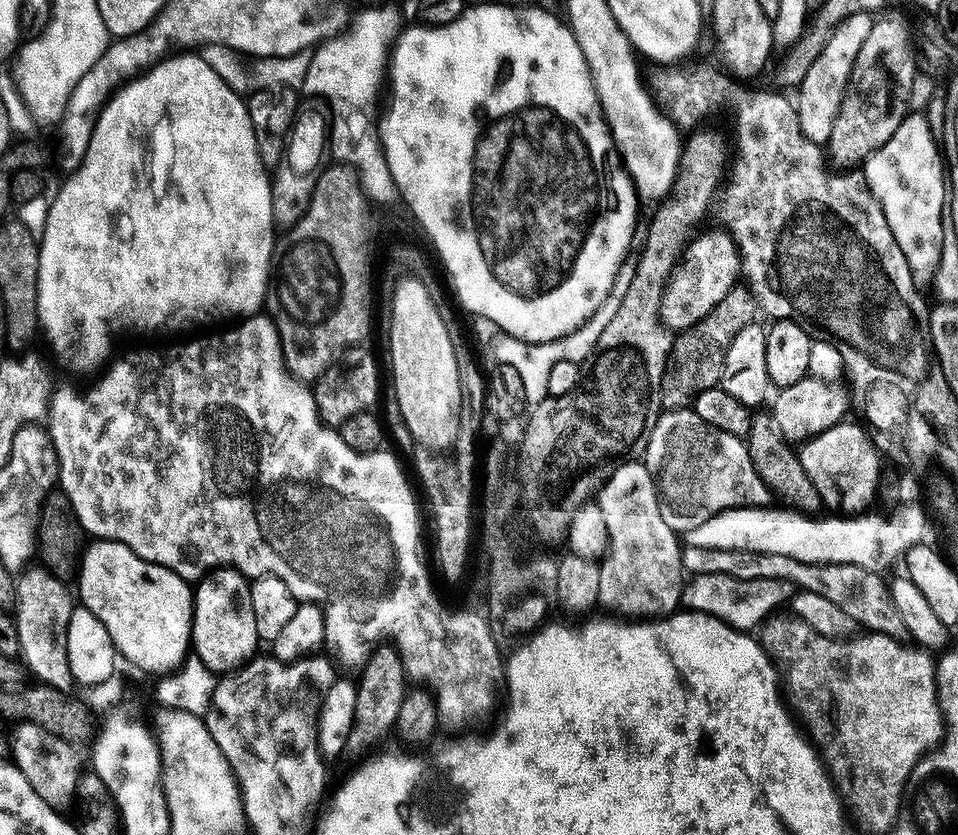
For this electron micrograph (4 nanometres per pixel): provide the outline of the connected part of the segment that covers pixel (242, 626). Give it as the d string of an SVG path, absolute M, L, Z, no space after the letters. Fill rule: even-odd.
M233 567L214 568L195 588L196 597L192 600L192 608L190 607L191 647L212 672L231 673L239 669L256 652L256 644L261 643L254 626L254 610L250 606L249 581Z

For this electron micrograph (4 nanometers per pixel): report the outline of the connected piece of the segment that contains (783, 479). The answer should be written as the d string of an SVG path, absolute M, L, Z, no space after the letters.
M764 410L757 411L757 416L751 417L750 427L746 432L747 448L754 470L767 488L785 500L783 503L789 509L800 514L816 514L812 512L821 511L822 508L818 490L810 482L804 467L800 465L799 455L794 451L793 445L784 439L771 415L767 411L762 411Z

